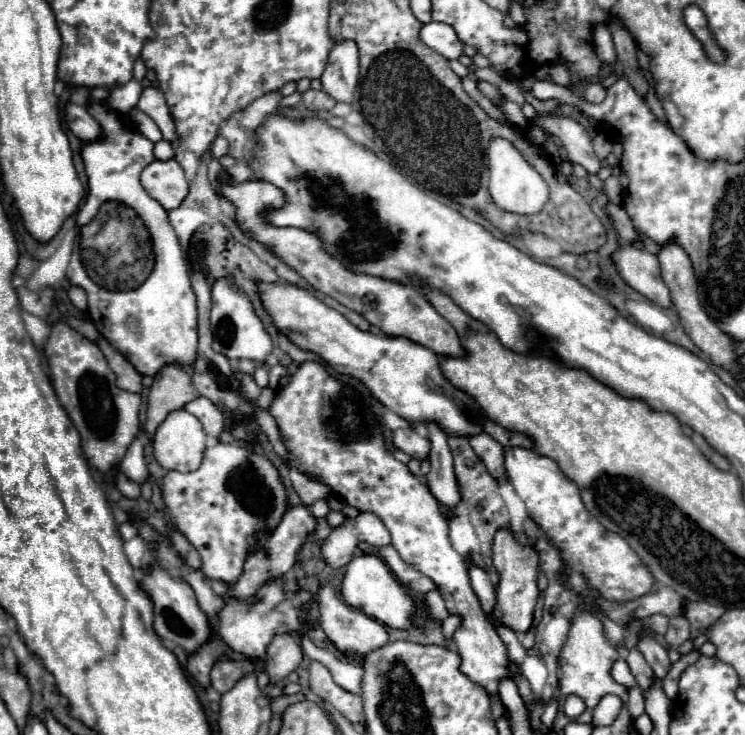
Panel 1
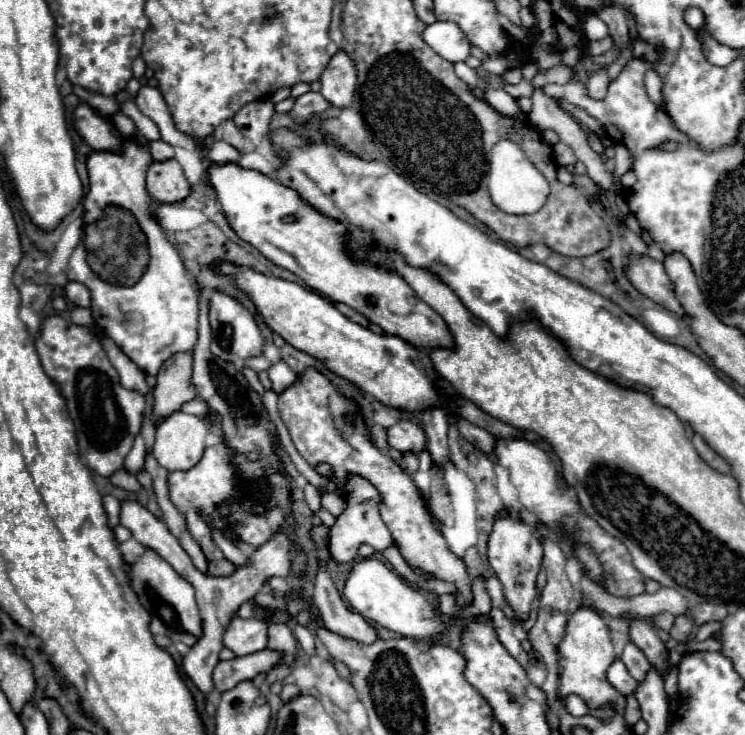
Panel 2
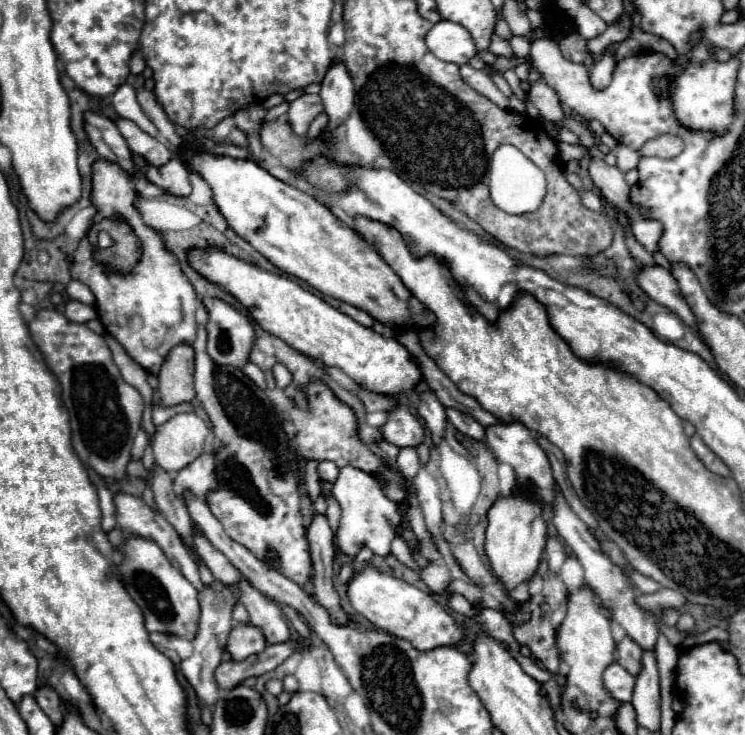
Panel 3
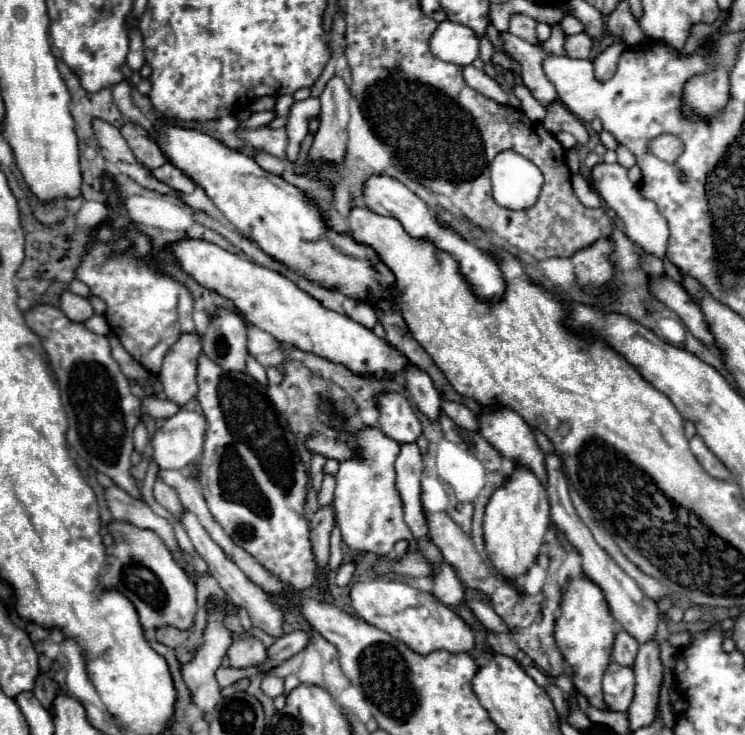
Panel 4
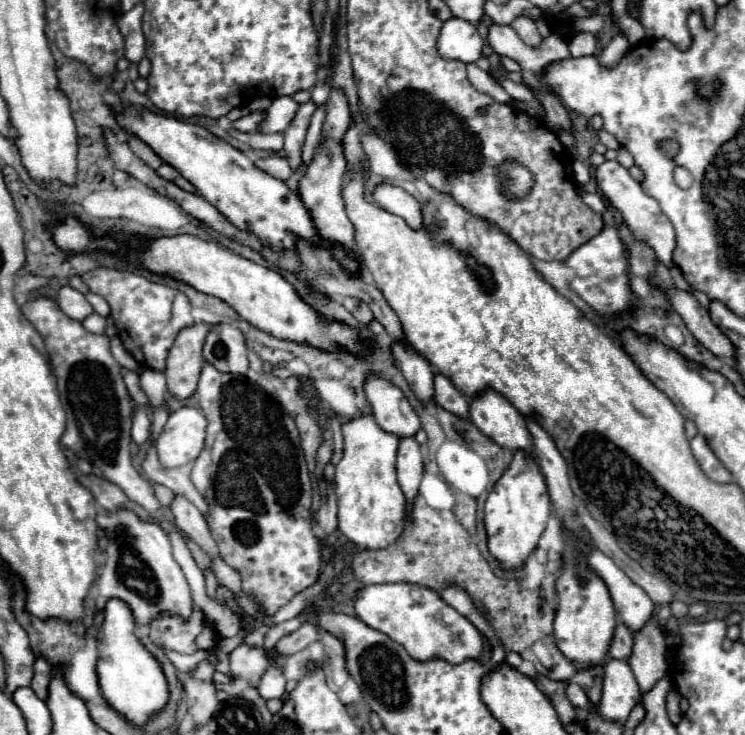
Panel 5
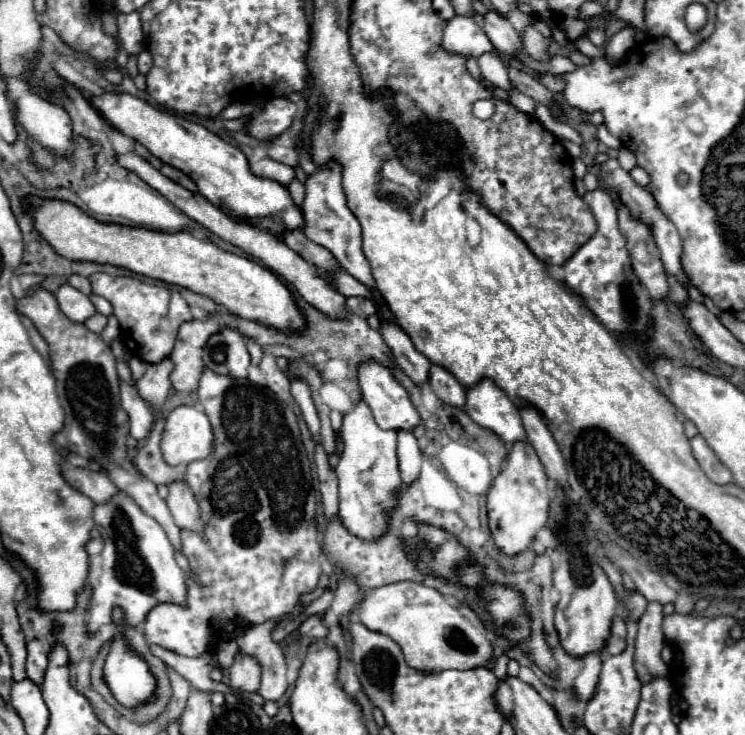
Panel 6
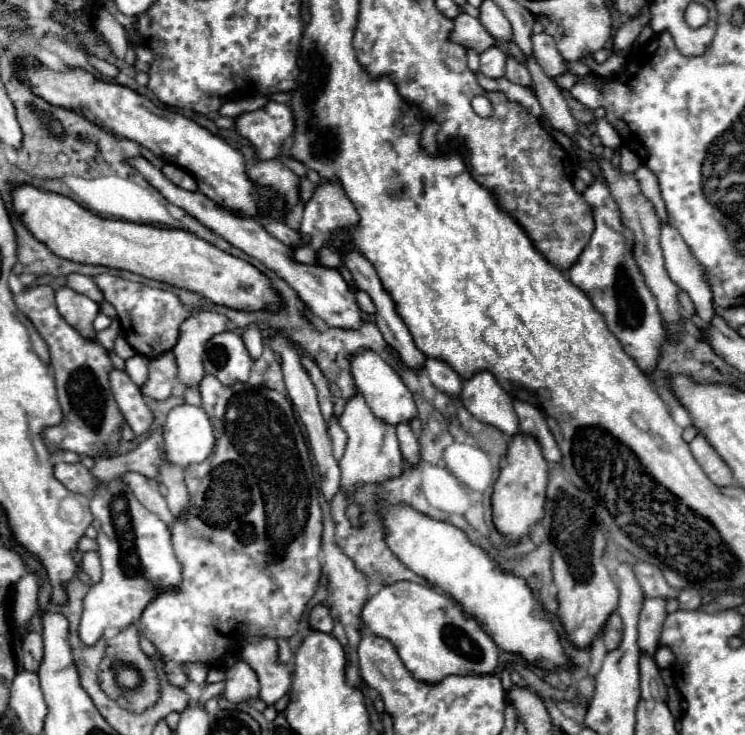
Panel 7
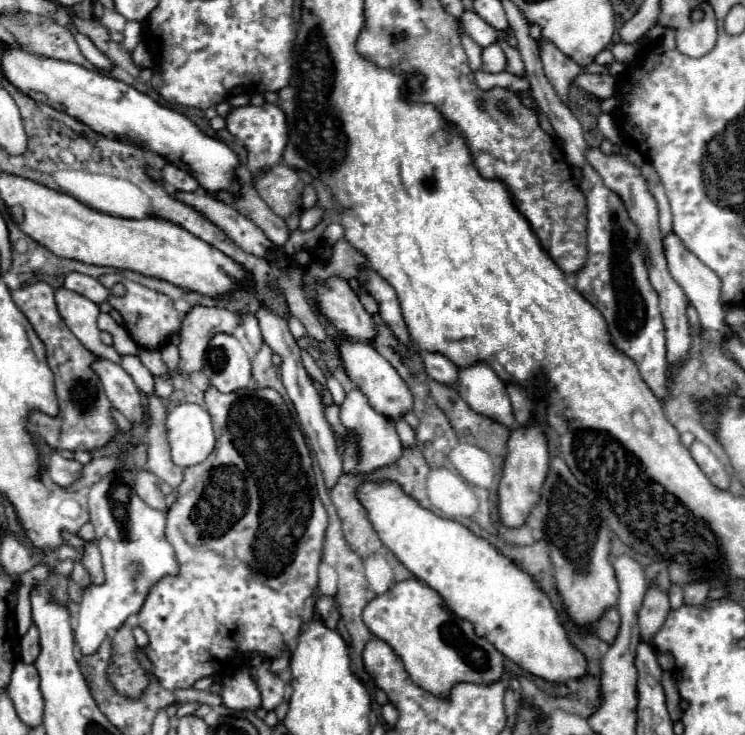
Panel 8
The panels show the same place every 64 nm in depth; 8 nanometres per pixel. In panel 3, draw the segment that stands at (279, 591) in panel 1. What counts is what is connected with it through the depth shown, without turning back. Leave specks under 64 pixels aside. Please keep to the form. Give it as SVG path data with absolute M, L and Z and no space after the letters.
M242 624L238 628L232 628L230 636L228 636L228 646L226 650L230 652L234 662L242 662L248 656L260 654L266 648L266 640L264 634L260 632L260 628L252 626L252 624Z

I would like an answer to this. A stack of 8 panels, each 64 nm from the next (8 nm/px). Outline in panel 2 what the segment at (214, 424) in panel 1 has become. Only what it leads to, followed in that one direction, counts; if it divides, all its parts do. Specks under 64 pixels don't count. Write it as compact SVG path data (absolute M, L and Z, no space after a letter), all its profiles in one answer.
M190 400L190 402L186 402L180 410L182 410L182 412L188 412L188 414L202 416L202 418L210 414L210 412L208 412L208 406L206 406L202 400Z

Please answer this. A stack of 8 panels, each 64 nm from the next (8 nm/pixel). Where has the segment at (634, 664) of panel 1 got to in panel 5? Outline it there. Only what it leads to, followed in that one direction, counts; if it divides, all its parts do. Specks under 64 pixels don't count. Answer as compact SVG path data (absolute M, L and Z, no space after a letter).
M624 624L616 626L608 654L612 658L620 658L620 660L630 658L630 654L632 654L632 630L628 626L624 626Z

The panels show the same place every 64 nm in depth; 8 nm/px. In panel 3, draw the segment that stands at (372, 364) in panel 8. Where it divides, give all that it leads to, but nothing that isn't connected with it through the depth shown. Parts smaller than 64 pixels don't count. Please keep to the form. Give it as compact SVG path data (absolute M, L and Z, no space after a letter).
M398 404L388 412L388 420L380 430L384 440L396 444L398 448L416 448L424 440L424 428L420 420L414 414L410 414L408 406L404 404Z

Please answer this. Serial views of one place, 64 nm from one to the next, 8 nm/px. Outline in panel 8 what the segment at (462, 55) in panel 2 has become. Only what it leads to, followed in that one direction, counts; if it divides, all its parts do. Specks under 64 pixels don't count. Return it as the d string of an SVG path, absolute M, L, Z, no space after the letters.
M466 10L466 12L462 14L460 22L464 24L464 28L466 28L466 32L472 36L472 40L474 40L476 44L480 44L482 48L490 46L490 44L496 42L496 38L498 38L498 30L492 28L486 20L480 20L480 16L476 16L474 10Z

